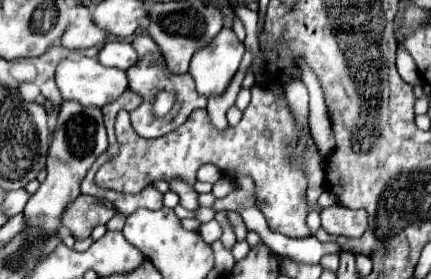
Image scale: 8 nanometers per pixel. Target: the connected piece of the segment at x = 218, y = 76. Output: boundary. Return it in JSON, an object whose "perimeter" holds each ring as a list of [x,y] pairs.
{"perimeter":[[[222,28],[214,42],[198,50],[190,62],[190,74],[196,80],[198,94],[210,98],[226,92],[240,68],[244,44],[228,28]]]}

